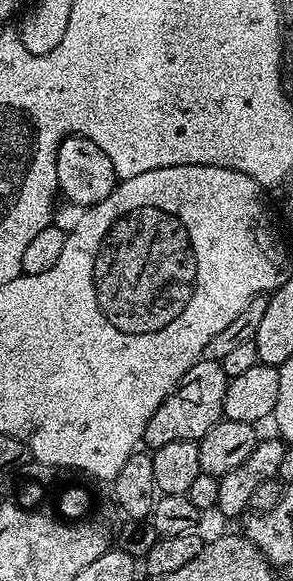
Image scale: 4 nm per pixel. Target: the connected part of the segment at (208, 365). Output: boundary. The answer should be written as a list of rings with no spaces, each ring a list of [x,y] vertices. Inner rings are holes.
[[[202,358],[193,364],[185,373],[185,377],[181,377],[170,397],[159,406],[157,413],[149,417],[149,425],[145,425],[143,443],[154,449],[169,445],[169,441],[203,439],[205,433],[209,433],[209,429],[213,429],[213,425],[223,419],[223,402],[228,382],[222,362]]]

